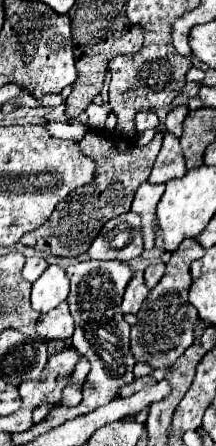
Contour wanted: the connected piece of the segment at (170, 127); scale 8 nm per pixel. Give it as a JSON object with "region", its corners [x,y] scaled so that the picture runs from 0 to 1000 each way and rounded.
{"region":[[[856,233],[792,242],[782,256],[773,256],[773,269],[764,269],[773,296],[792,296],[792,300],[810,300],[829,309],[838,305],[838,283],[847,283],[847,269],[856,269],[866,251],[875,251],[875,242]]]}

